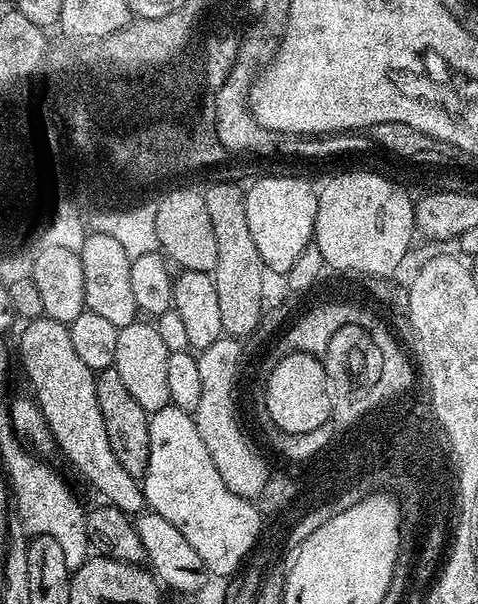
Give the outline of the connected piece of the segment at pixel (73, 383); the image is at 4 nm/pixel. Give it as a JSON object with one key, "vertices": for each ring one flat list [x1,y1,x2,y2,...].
{"vertices":[[45,315,35,321,25,322,21,326,22,338,16,345,16,353,22,356,22,369,30,380,32,396,37,401,40,411,51,429,57,452,62,452,74,464,74,469,102,496,109,504,115,505,120,512,127,515,137,515,147,508,146,497,143,495,139,482,124,467,120,467,120,459,112,455,108,447,108,431,104,431,104,415,100,415,100,403,96,403,95,370,89,369,80,360,72,347,70,326]]}

